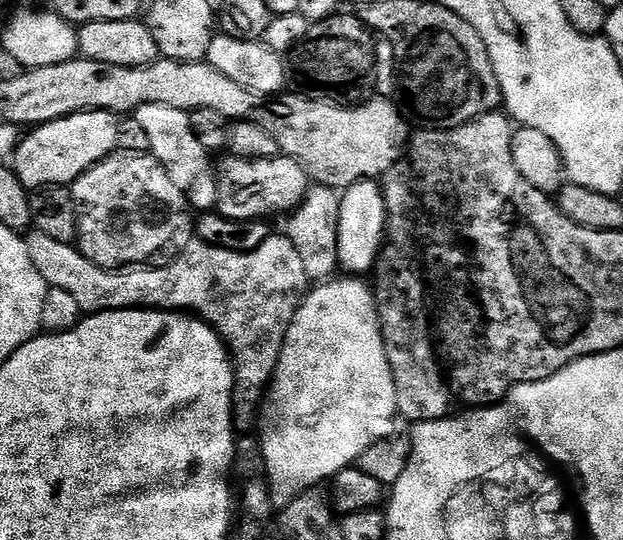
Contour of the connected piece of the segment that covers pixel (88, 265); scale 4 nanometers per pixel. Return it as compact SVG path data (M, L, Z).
M37 230L31 231L25 242L40 278L51 288L72 294L83 313L149 308L193 314L212 325L234 362L235 429L250 434L259 427L262 402L280 362L288 326L306 299L311 283L300 250L296 250L289 235L272 234L264 246L251 252L233 252L194 242L180 256L161 266L135 266L129 270L96 266L74 244L56 242L56 238L48 238L48 234Z

